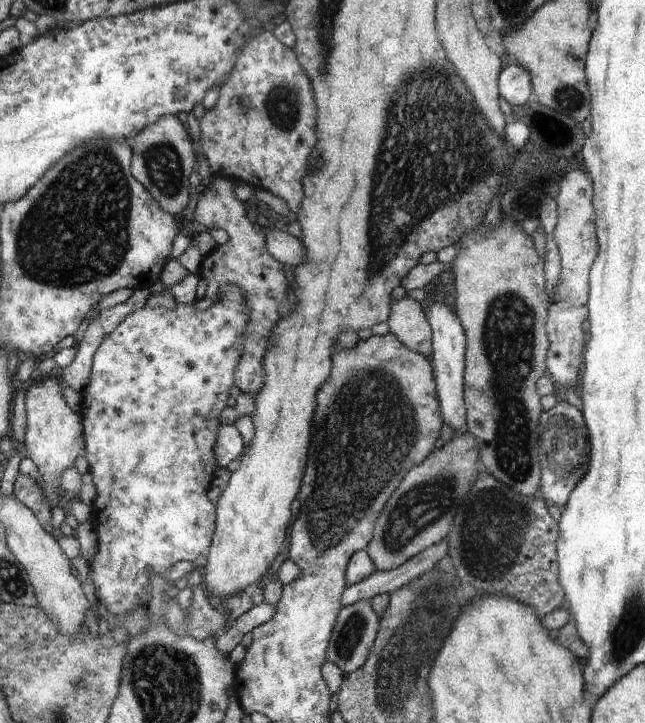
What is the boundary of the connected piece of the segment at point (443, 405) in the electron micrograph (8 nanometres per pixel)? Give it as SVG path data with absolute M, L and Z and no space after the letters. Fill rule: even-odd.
M430 294L423 302L423 316L431 329L431 356L433 380L436 386L437 400L441 420L448 424L456 435L467 432L467 407L464 401L465 347L466 338L451 308L442 303L434 302Z

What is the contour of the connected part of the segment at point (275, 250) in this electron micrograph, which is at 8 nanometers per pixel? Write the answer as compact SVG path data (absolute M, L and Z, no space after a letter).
M269 227L264 229L264 234L267 254L270 254L278 263L296 266L300 264L300 260L304 260L304 250L298 238L282 230Z

